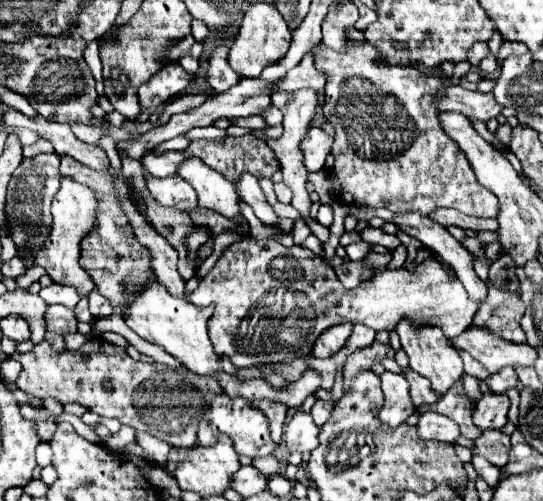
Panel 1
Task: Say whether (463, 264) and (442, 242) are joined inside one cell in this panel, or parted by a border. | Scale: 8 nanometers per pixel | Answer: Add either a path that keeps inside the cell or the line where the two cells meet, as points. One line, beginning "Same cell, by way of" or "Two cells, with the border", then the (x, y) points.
Same cell, by way of (449, 253)

